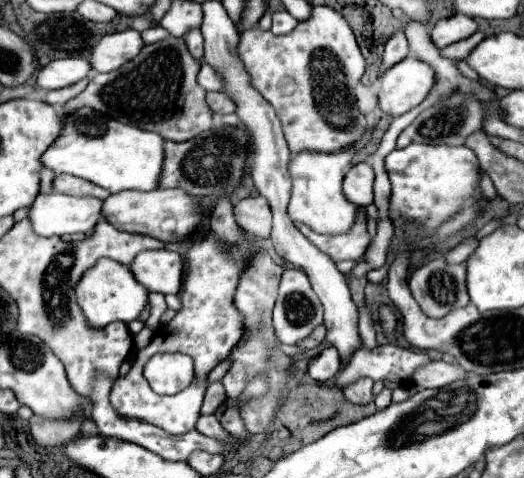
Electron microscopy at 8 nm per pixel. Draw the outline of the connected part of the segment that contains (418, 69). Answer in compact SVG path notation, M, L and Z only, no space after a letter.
M406 57L380 77L380 109L392 117L398 117L416 107L428 95L432 85L432 67L420 59Z

